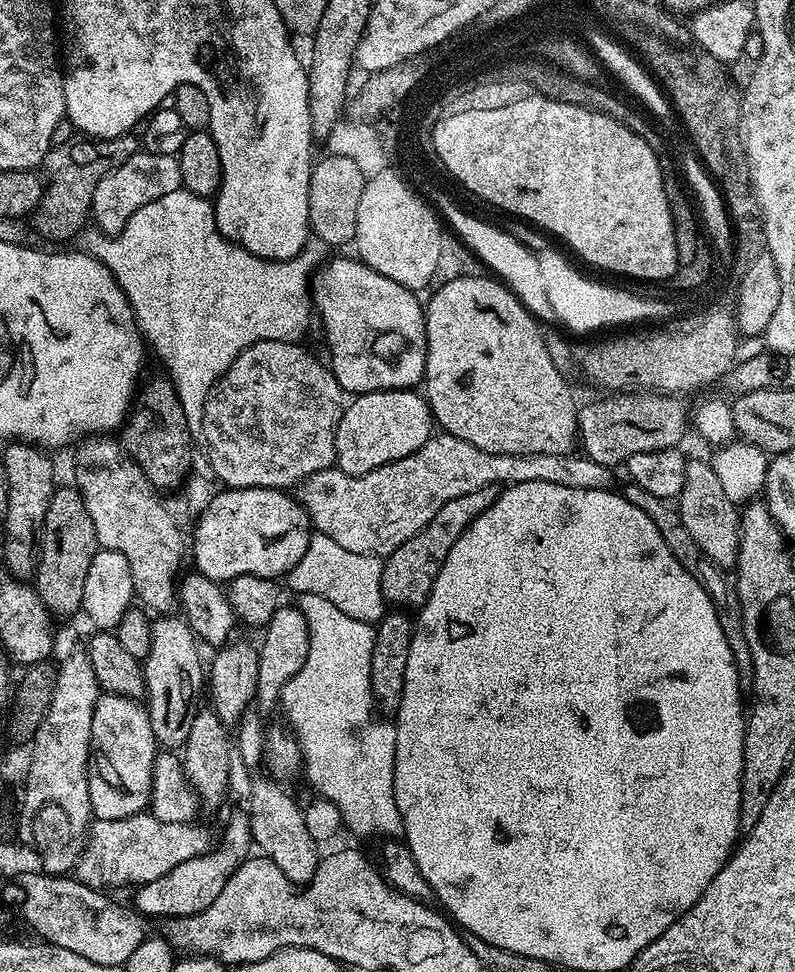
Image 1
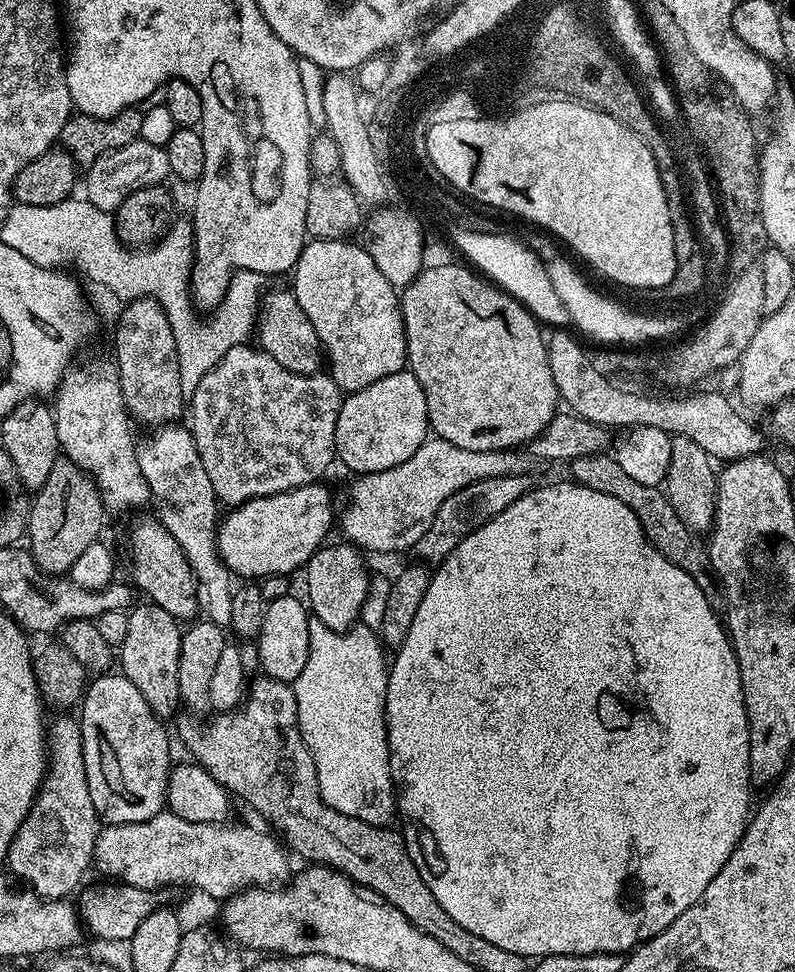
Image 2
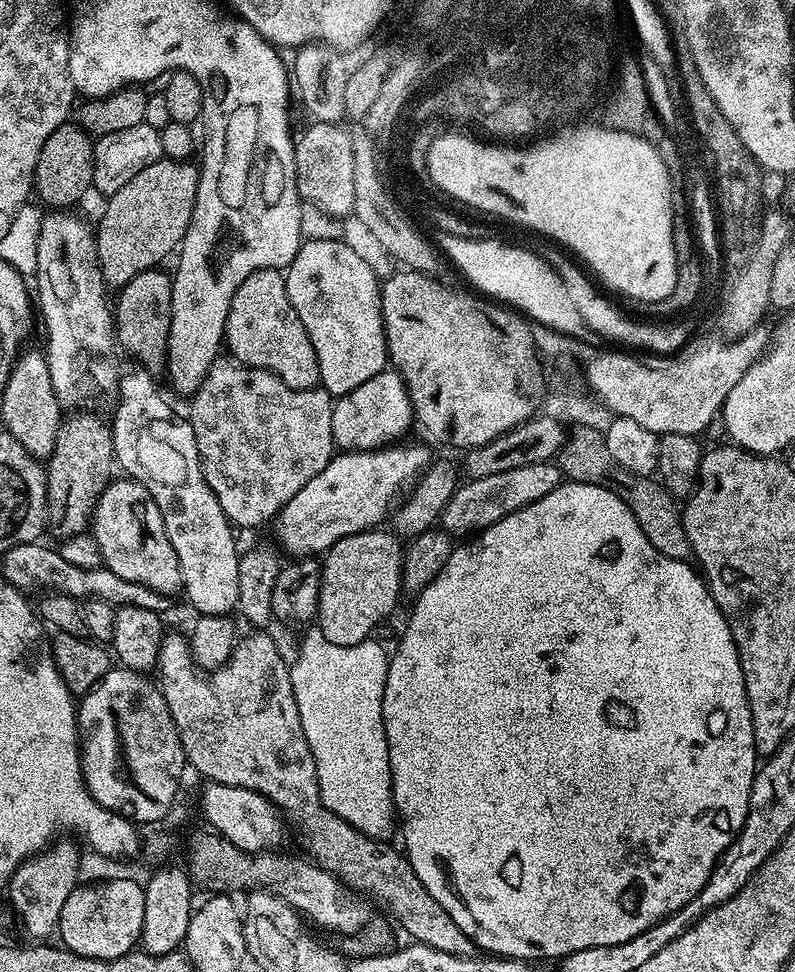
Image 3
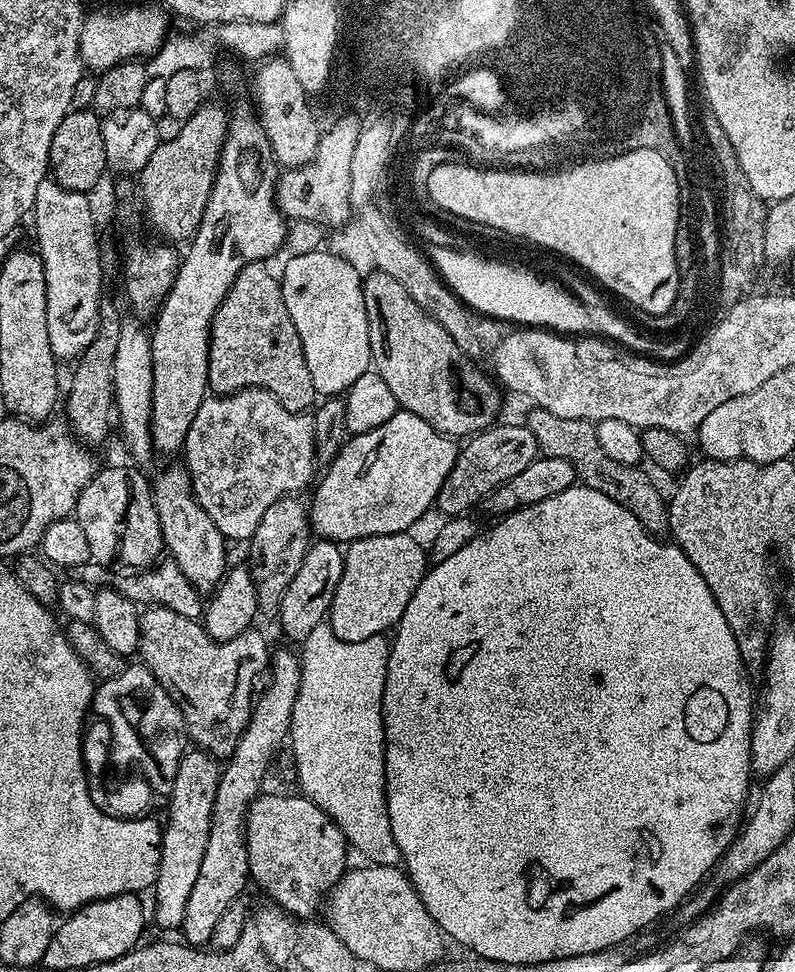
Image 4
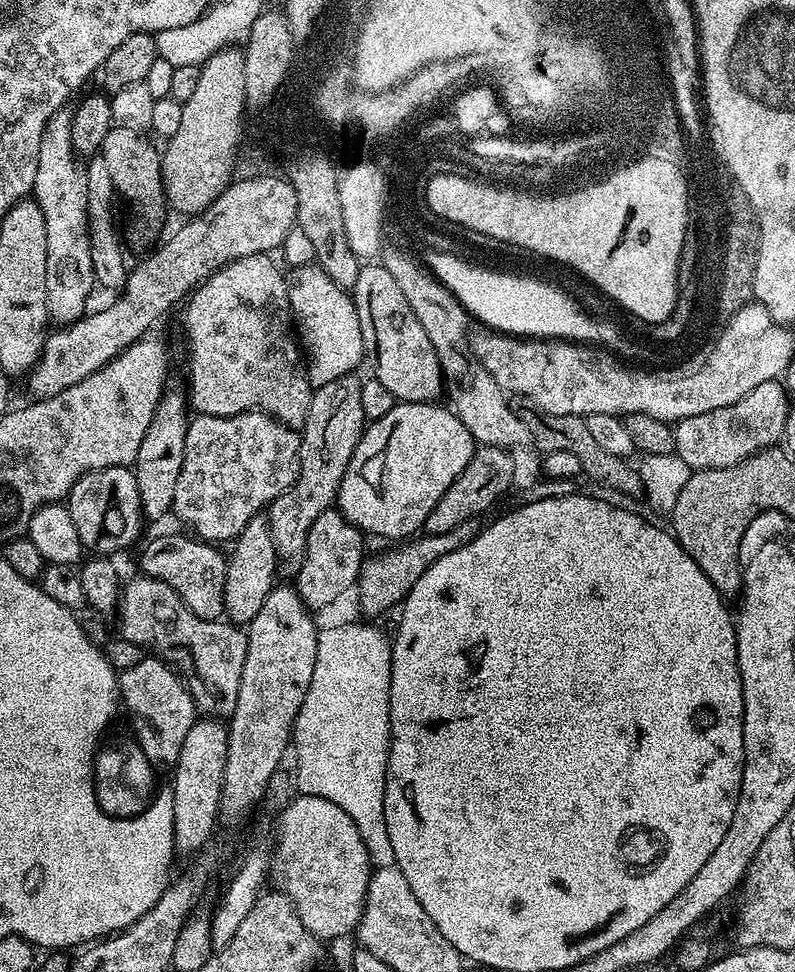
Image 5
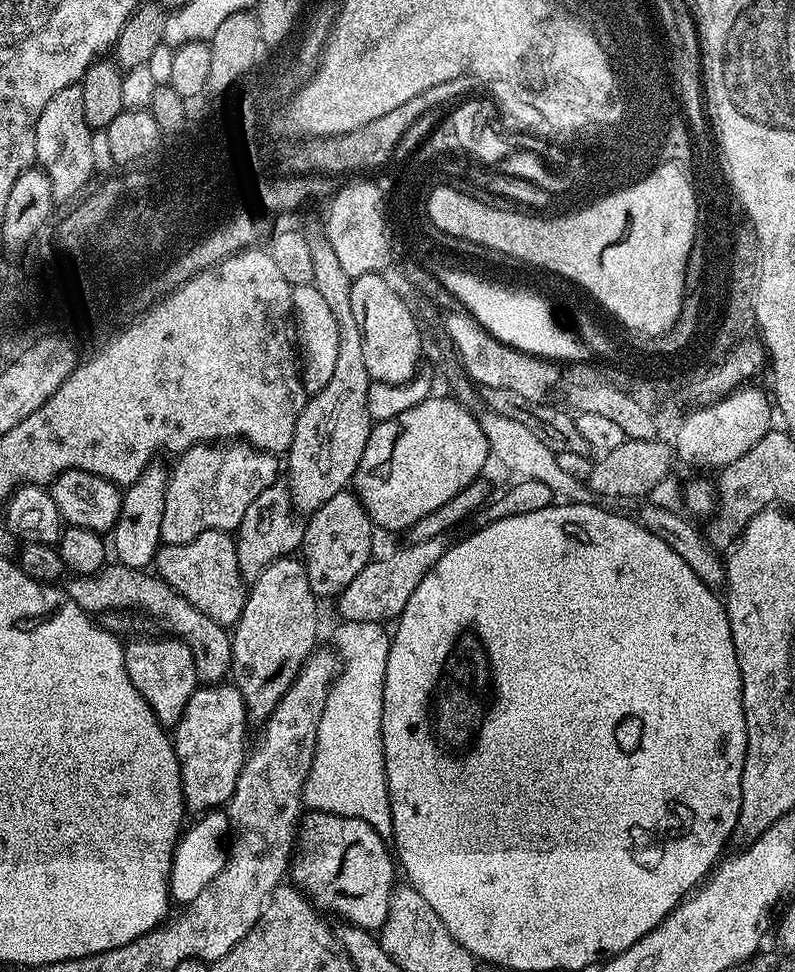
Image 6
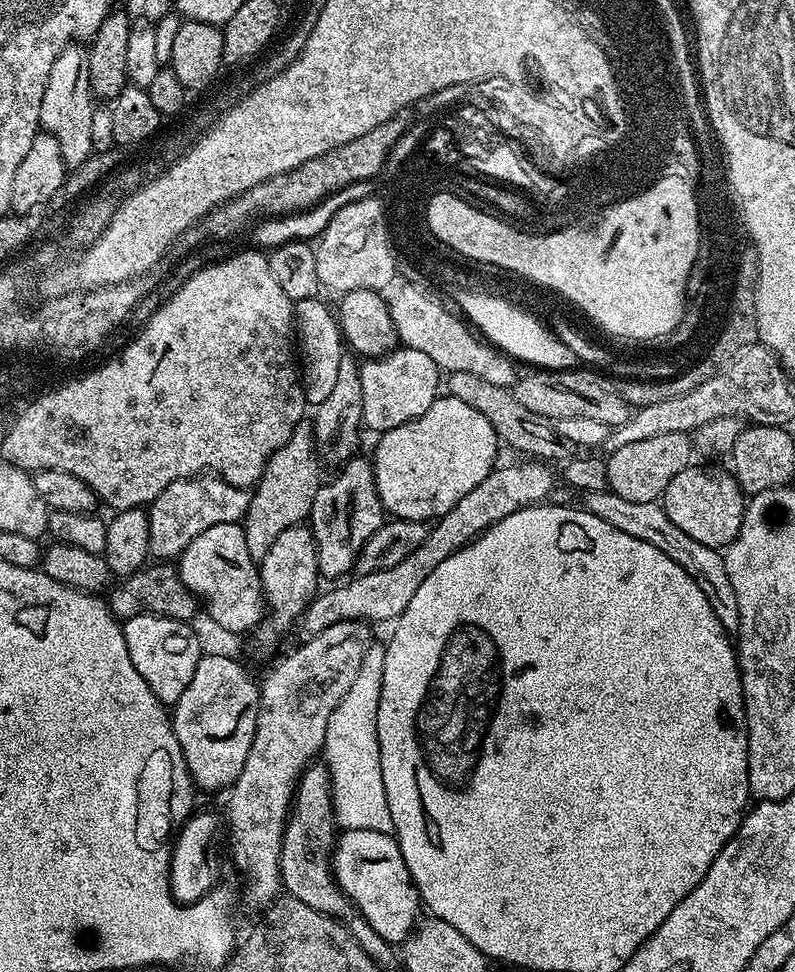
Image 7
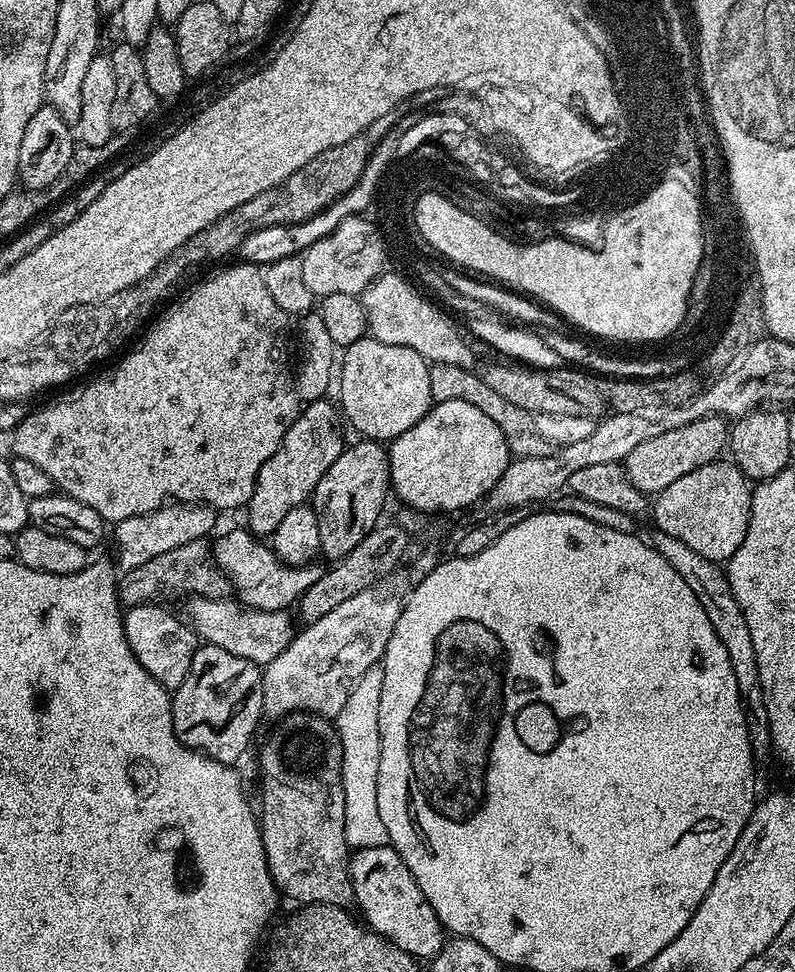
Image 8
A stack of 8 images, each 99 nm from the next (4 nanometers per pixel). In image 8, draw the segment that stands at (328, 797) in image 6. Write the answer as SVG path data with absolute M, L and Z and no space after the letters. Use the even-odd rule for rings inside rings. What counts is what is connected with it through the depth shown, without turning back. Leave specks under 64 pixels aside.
M383 663L370 666L350 690L346 706L334 718L342 742L342 790L346 794L346 842L349 849L382 846L388 843L386 825L378 814L378 762L382 746L378 734L378 702L382 698Z

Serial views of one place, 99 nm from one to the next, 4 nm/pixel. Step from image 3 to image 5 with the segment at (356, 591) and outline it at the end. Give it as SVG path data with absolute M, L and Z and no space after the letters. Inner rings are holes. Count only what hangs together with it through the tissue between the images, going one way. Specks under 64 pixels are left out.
M481 517L467 519L461 525L453 530L448 530L442 535L421 535L417 540L403 543L393 547L394 550L388 550L374 557L372 555L365 559L360 568L360 579L358 589L362 594L360 598L360 608L368 618L376 618L378 614L395 609L407 596L414 582L425 573L425 571L438 560L445 557L446 554L453 553L454 550L461 549L474 540L484 527Z

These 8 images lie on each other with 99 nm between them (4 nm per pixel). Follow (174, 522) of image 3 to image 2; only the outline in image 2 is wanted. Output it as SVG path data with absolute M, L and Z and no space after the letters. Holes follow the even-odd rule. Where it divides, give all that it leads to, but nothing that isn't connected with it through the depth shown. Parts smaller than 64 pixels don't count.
M178 424L163 425L152 434L152 438L141 439L136 448L138 464L147 485L150 486L152 502L158 510L157 519L182 546L196 576L200 612L205 619L226 628L230 626L234 588L233 585L230 586L231 572L216 553L216 529L220 518L220 506L191 431L187 427L180 427Z

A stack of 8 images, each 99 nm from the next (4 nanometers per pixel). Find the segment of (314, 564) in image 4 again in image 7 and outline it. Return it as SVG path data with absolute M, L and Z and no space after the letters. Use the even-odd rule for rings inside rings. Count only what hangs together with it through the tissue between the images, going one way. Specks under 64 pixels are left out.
M357 454L343 461L341 468L344 469L333 480L325 479L312 500L310 527L316 543L318 570L321 577L328 579L329 576L332 582L347 577L355 569L362 546L366 546L370 534L377 532L386 522L374 482L372 461L365 457L363 460L362 456Z

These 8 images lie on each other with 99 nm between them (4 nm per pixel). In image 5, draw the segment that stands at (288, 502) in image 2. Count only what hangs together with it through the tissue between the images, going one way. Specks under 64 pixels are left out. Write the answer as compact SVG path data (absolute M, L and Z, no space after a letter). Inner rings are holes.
M396 402L390 411L382 414L382 418L371 421L365 427L362 438L350 458L350 466L346 466L346 474L342 474L335 507L340 509L354 527L369 537L385 536L388 540L396 540L392 542L415 537L423 529L430 510L438 506L438 498L442 498L442 494L450 490L450 482L454 482L454 478L458 478L458 474L466 470L466 462L470 462L470 458L476 453L478 445L470 430L462 426L451 407L441 404Z

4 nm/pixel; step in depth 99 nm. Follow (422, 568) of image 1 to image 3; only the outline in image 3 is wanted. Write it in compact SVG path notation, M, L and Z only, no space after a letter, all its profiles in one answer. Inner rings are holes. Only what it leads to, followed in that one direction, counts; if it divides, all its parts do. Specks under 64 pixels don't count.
M530 462L530 466L518 466L514 470L486 474L486 478L477 480L469 479L464 482L468 484L461 483L446 502L440 512L439 527L453 538L471 537L494 526L494 522L506 518L506 514L514 514L514 510L522 510L522 506L530 506L530 502L546 498L546 494L550 494L550 490L554 490L561 482L562 473L552 462Z

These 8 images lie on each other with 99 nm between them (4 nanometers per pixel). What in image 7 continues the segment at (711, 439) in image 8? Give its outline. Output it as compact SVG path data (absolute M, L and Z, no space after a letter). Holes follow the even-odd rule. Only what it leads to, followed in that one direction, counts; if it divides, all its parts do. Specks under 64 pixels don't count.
M683 432L660 434L622 446L609 453L605 461L609 491L628 502L657 501L672 478L691 463L691 448L694 448L691 437Z

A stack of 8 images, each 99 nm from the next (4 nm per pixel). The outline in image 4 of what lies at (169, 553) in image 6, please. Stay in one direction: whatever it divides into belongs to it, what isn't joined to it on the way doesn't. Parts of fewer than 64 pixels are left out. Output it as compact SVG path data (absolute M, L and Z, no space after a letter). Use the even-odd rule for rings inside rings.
M172 558L161 559L150 568L120 568L116 571L89 562L75 569L74 576L75 579L85 580L93 586L107 586L118 590L118 594L130 598L130 602L141 606L169 608L174 610L174 614L186 614L186 618L191 620L200 620L204 615L206 604L201 591L187 580L186 574Z

